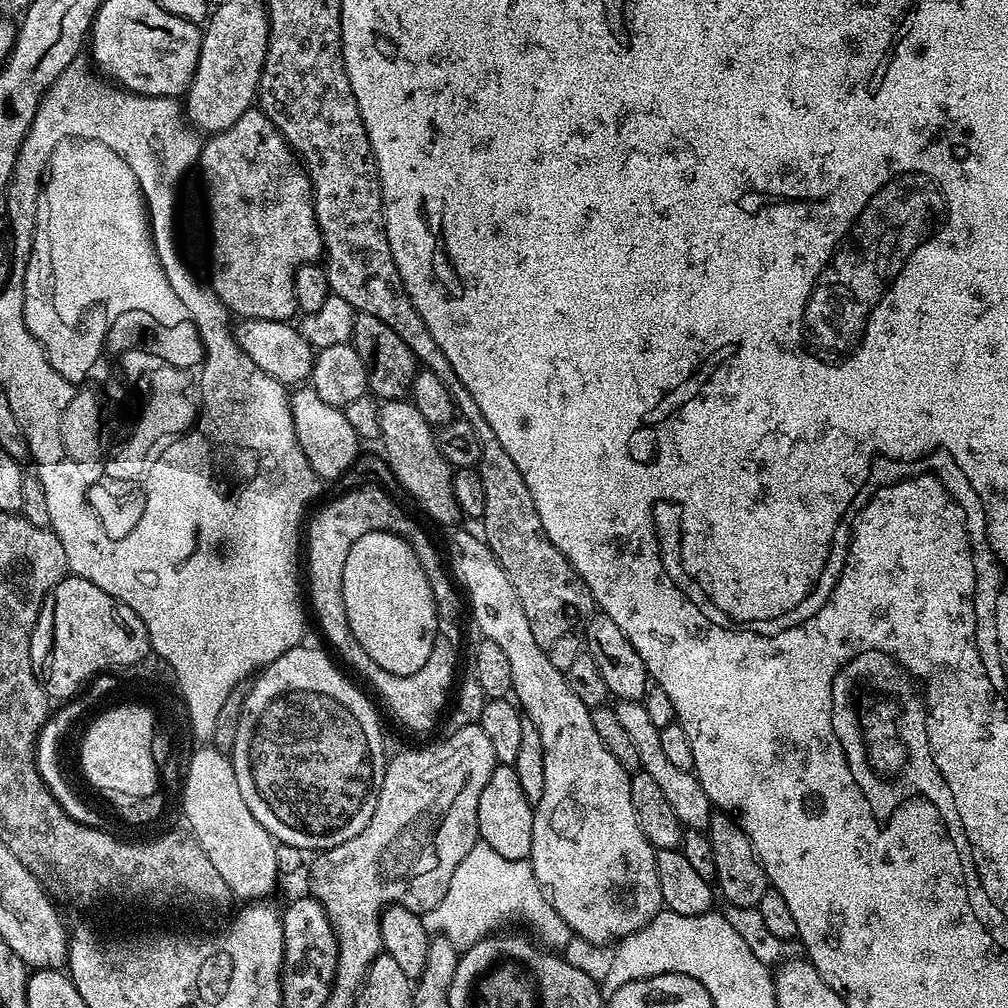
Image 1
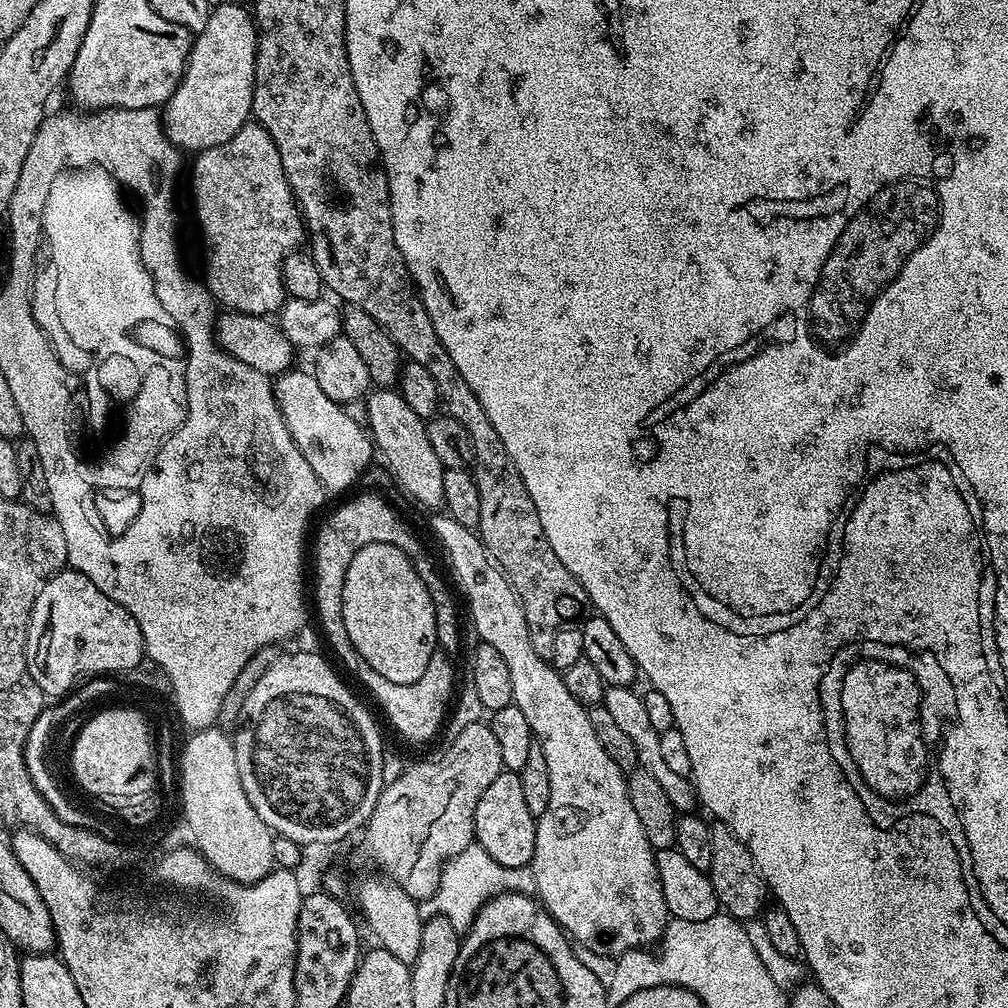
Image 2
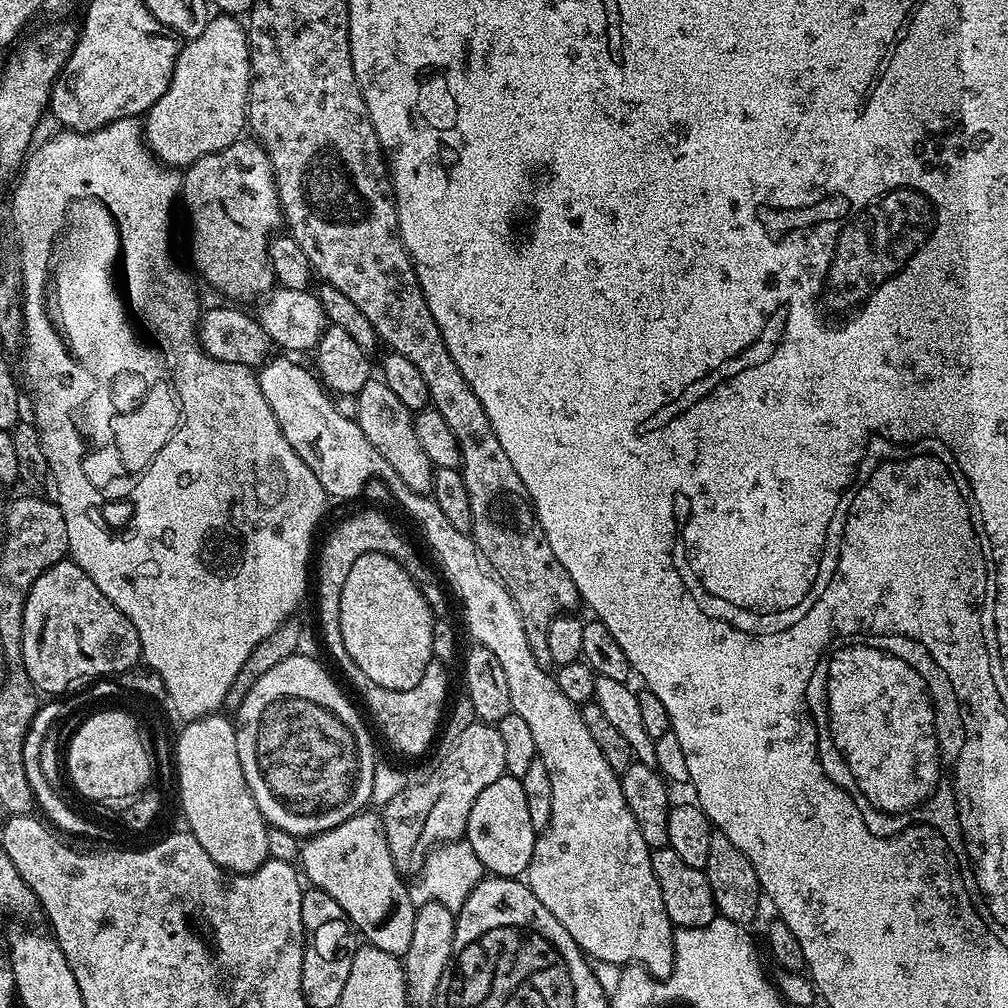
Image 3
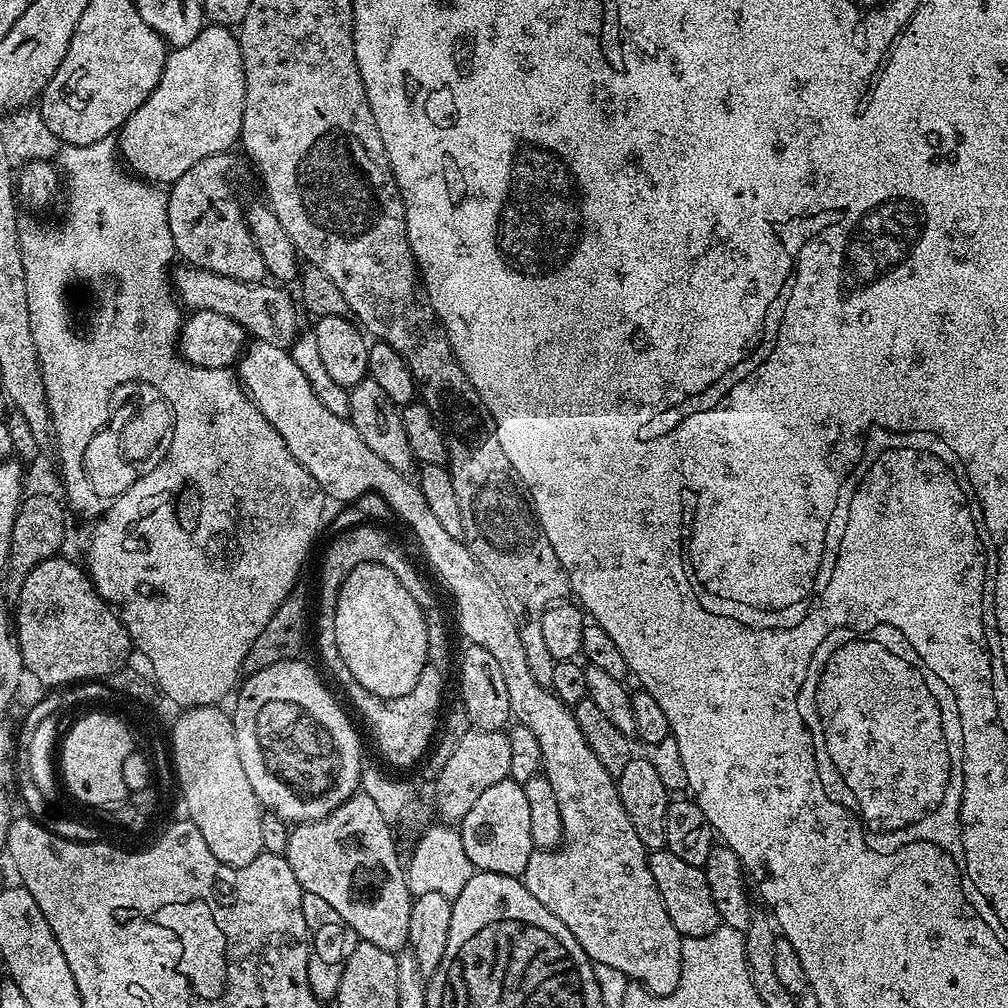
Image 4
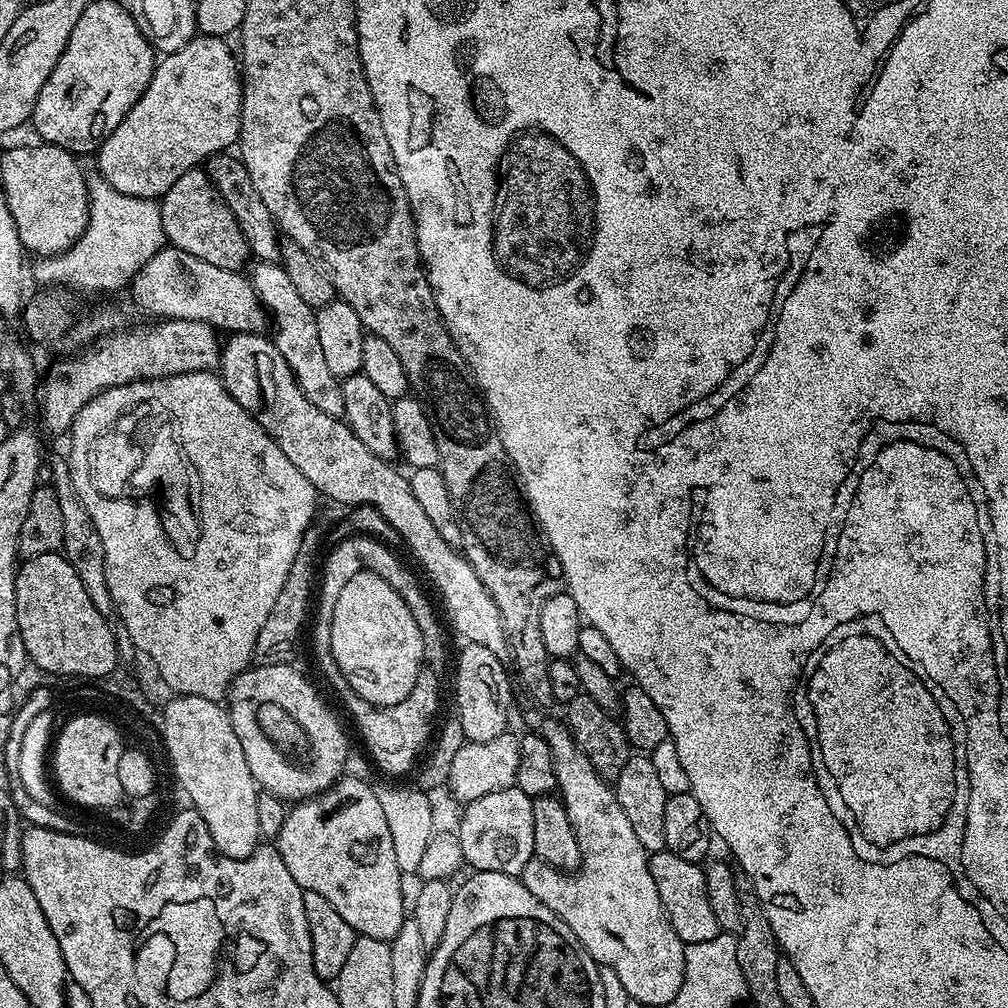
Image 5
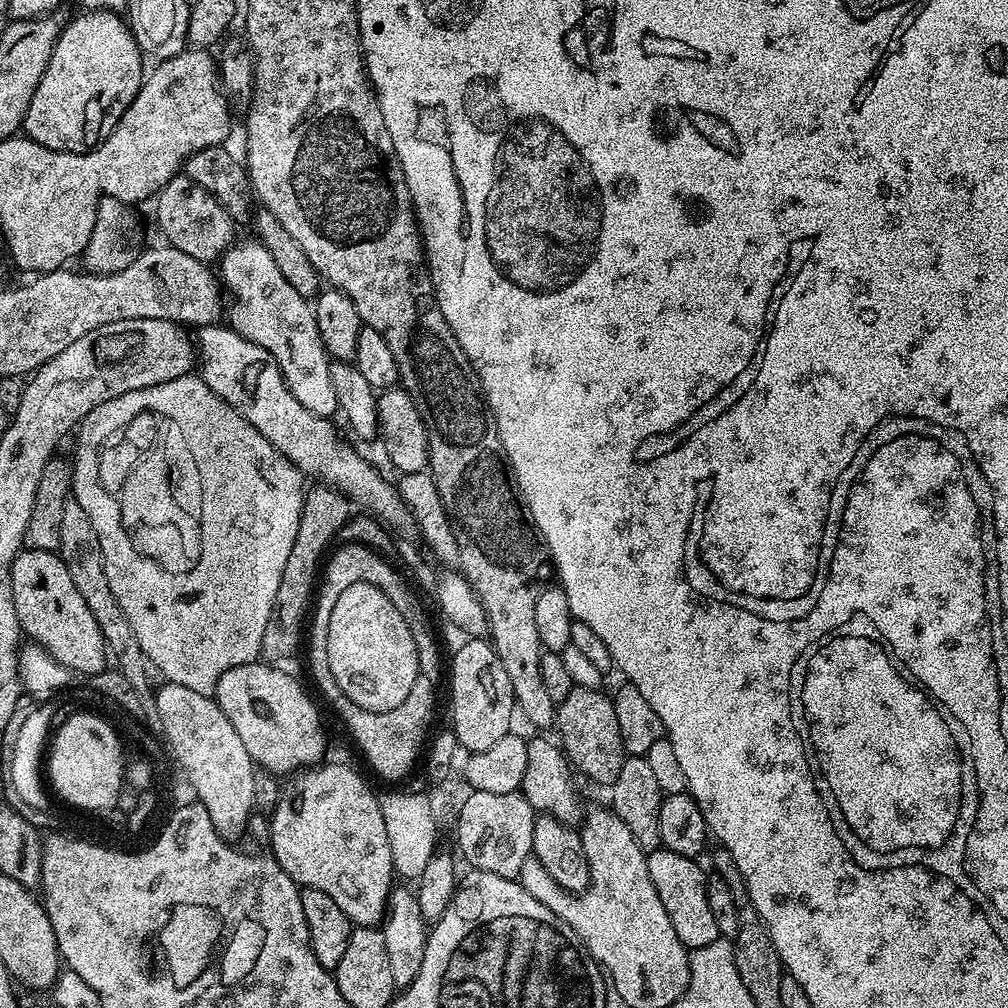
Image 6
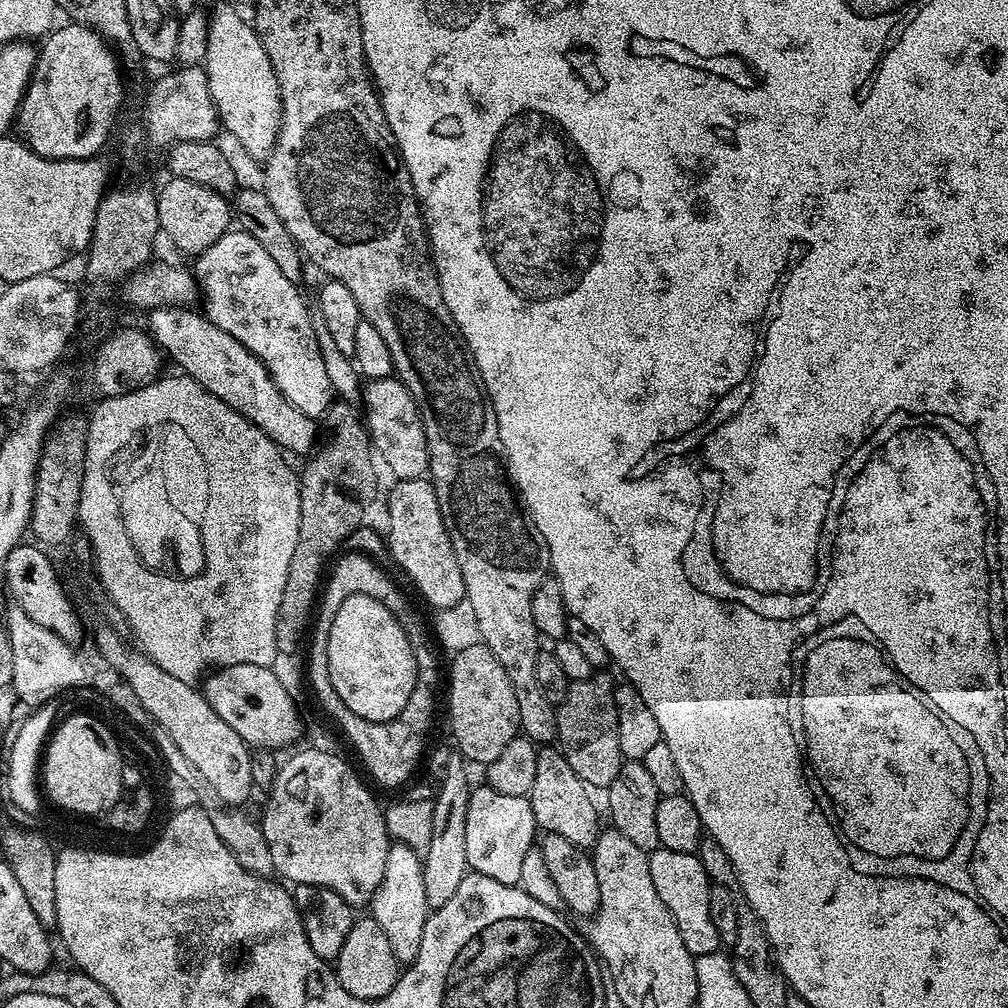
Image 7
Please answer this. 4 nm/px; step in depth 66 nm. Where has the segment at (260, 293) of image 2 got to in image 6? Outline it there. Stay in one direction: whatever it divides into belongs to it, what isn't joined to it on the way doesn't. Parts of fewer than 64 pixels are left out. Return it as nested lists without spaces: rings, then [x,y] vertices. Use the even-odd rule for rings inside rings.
[[[177,174],[167,186],[155,197],[156,220],[160,223],[160,232],[173,248],[182,250],[182,254],[190,254],[190,258],[198,258],[205,262],[219,261],[226,249],[234,243],[232,228],[234,222],[226,214],[226,210],[198,182],[188,176]]]

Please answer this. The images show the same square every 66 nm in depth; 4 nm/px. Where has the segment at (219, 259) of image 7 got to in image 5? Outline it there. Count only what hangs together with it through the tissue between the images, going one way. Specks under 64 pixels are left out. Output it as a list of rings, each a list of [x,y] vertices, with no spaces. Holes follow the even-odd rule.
[[[260,262],[255,265],[257,268],[250,272],[252,289],[256,291],[256,297],[265,309],[276,319],[276,336],[274,343],[286,358],[294,378],[300,384],[302,394],[310,398],[322,414],[343,417],[346,398],[342,398],[341,377],[330,374],[328,365],[324,360],[322,345],[318,338],[318,322],[313,308],[302,302],[301,296],[294,290],[290,278],[286,278],[286,270],[276,262]]]

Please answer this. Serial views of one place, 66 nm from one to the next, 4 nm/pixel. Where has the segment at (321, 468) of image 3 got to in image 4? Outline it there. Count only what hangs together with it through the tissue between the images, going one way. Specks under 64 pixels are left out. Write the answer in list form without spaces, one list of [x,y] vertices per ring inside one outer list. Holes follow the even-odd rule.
[[[256,340],[245,347],[243,356],[238,361],[238,376],[245,392],[251,396],[260,413],[282,434],[282,442],[294,454],[294,458],[322,486],[325,497],[332,496],[339,502],[351,502],[367,492],[377,492],[386,498],[393,517],[401,520],[406,527],[412,528],[428,564],[440,575],[442,583],[448,587],[452,600],[456,603],[456,620],[460,623],[460,632],[468,639],[469,645],[477,644],[482,650],[490,650],[490,655],[498,662],[502,670],[502,679],[506,682],[506,695],[510,698],[510,710],[515,723],[526,726],[526,730],[534,733],[538,747],[542,749],[540,763],[542,775],[554,786],[554,795],[558,797],[558,811],[562,814],[562,830],[564,838],[559,848],[551,850],[533,850],[530,862],[526,862],[523,882],[526,890],[574,934],[578,946],[593,964],[614,966],[614,970],[622,970],[629,981],[643,986],[647,992],[655,996],[664,996],[676,989],[678,969],[682,966],[682,954],[678,951],[678,933],[674,930],[674,922],[668,920],[666,906],[662,906],[662,894],[658,894],[658,886],[654,886],[654,874],[650,874],[648,865],[649,849],[642,846],[634,825],[622,806],[622,798],[616,789],[616,780],[598,762],[598,754],[590,750],[590,742],[582,738],[582,730],[578,730],[576,713],[569,705],[563,704],[552,693],[551,687],[540,684],[534,674],[530,674],[530,665],[526,662],[526,652],[522,650],[522,638],[517,617],[512,615],[500,589],[484,575],[484,569],[470,554],[463,540],[450,538],[448,531],[438,522],[437,516],[430,510],[426,498],[422,498],[422,490],[415,479],[405,473],[394,470],[394,466],[386,466],[366,442],[354,430],[351,420],[337,418],[330,414],[322,402],[318,402],[318,394],[308,381],[308,373],[298,362],[294,362],[291,351],[279,348],[265,340]]]

